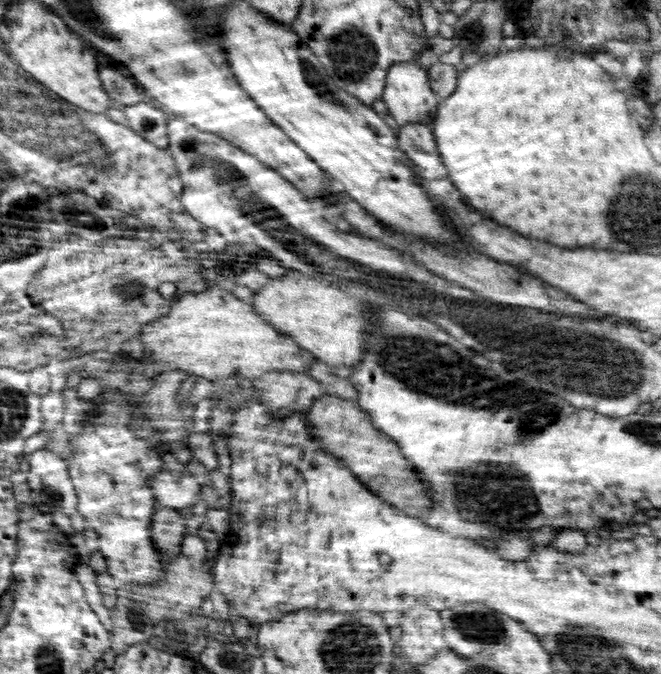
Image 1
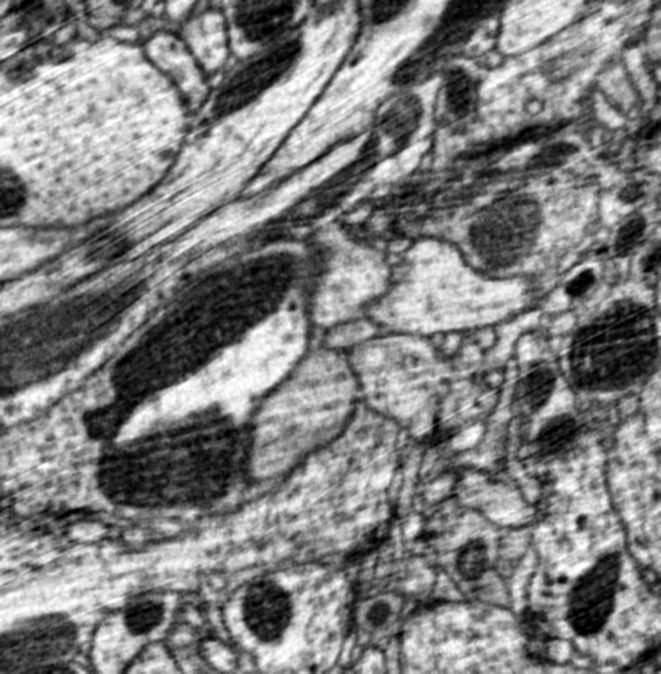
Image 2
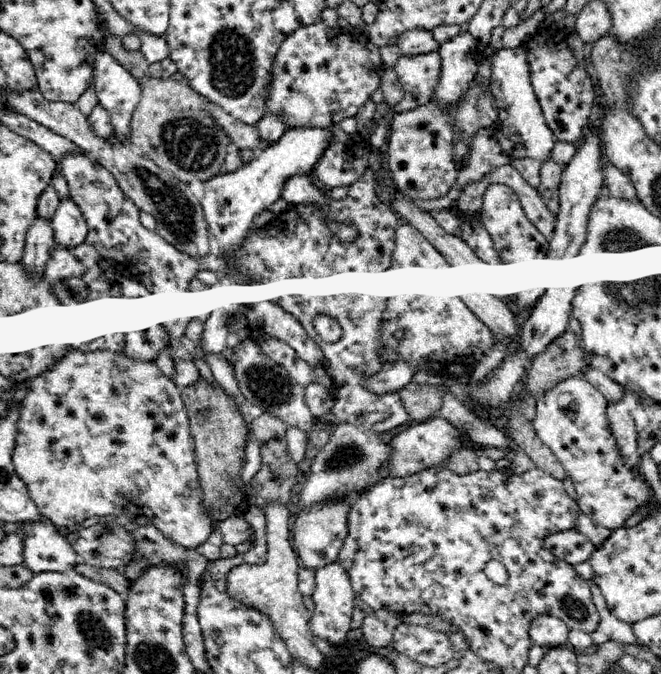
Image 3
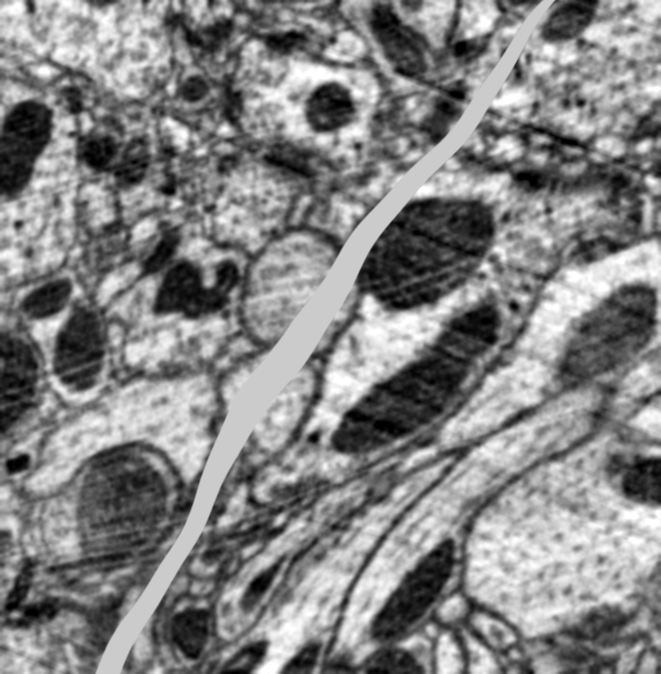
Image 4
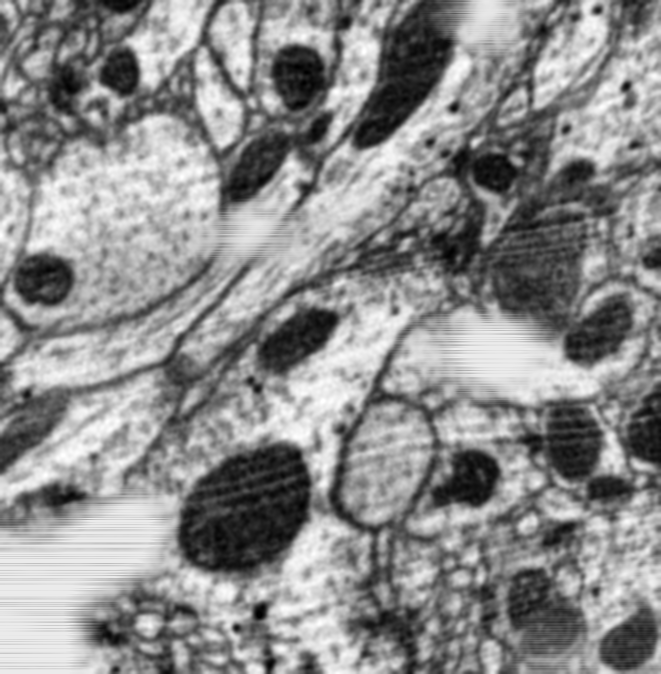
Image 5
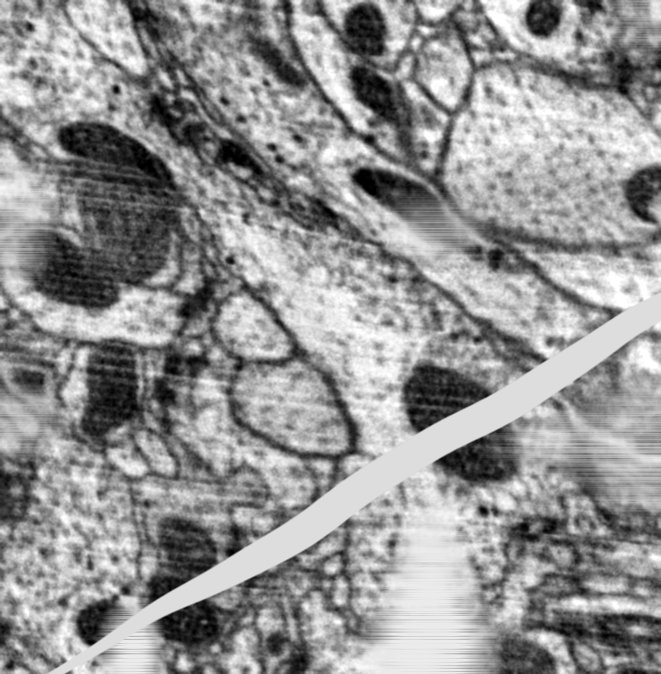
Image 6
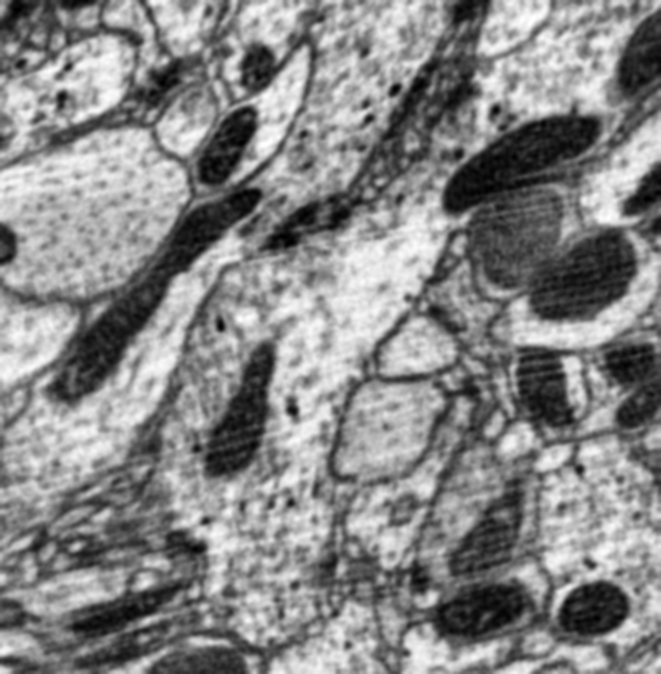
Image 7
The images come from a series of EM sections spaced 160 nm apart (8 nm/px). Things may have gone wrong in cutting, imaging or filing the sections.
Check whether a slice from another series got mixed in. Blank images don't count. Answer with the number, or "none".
3

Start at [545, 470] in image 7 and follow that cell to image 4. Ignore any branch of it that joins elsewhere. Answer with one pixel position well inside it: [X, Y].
[116, 280]

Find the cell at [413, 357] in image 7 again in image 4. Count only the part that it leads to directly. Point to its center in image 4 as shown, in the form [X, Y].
[277, 411]

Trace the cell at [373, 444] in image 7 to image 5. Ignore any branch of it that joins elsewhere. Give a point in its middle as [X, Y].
[389, 450]

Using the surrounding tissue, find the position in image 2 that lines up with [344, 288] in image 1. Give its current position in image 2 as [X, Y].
[280, 240]

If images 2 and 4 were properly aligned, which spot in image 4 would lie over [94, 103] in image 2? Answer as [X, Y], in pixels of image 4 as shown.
[559, 583]

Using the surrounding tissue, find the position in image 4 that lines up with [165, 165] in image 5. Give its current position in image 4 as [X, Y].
[518, 579]

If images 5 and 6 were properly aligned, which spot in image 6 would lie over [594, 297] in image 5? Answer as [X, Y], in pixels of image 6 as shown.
[79, 246]

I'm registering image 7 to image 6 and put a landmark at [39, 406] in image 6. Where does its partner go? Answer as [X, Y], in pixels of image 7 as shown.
[612, 406]

